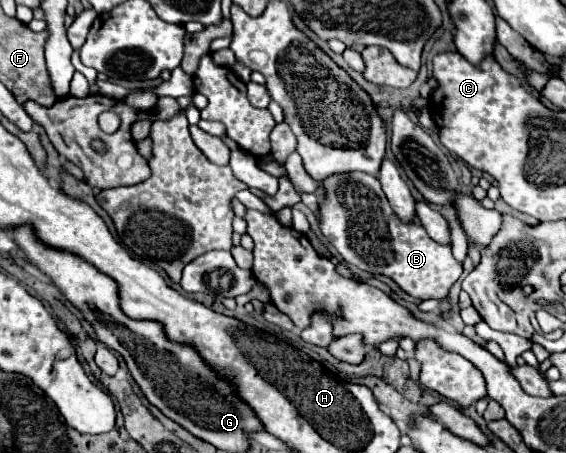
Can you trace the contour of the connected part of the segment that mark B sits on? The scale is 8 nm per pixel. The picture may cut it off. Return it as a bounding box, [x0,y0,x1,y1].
[319,173,461,299]

